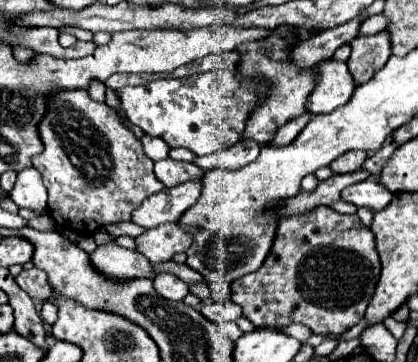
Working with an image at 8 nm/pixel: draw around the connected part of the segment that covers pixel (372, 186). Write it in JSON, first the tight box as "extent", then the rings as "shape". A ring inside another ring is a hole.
{"extent":[341,179,393,211],"shape":[[[377,179],[359,181],[355,185],[349,185],[341,193],[343,201],[349,201],[357,207],[369,207],[373,211],[381,211],[383,207],[387,207],[391,197],[393,197],[393,193],[383,183],[379,183]]]}

